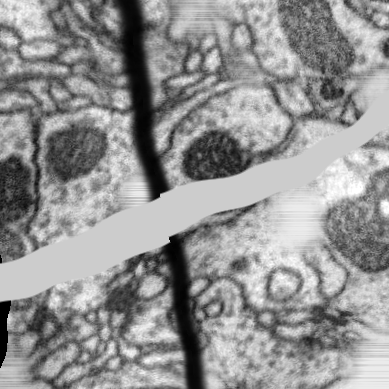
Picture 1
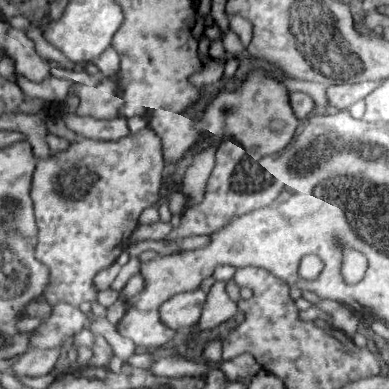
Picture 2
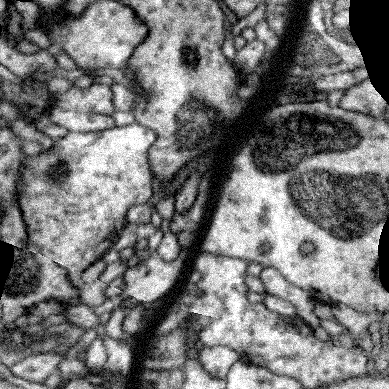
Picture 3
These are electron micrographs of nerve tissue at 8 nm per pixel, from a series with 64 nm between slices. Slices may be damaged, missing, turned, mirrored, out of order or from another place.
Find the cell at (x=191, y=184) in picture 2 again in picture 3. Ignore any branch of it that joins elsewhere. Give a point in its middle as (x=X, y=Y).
(x=185, y=200)

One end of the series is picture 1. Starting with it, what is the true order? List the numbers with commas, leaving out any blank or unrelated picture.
1, 2, 3

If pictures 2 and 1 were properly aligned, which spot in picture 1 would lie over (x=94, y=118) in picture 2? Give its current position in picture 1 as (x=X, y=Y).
(x=101, y=83)

